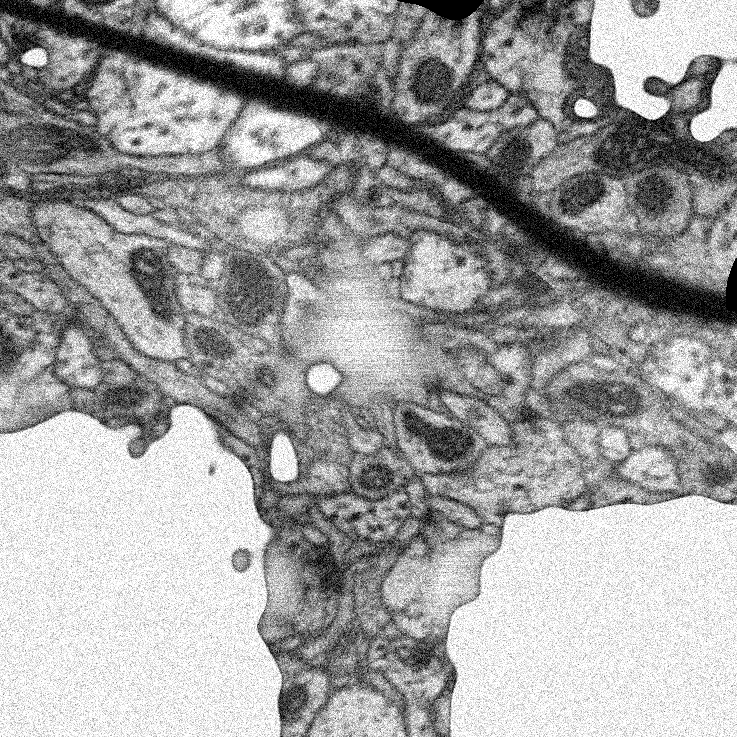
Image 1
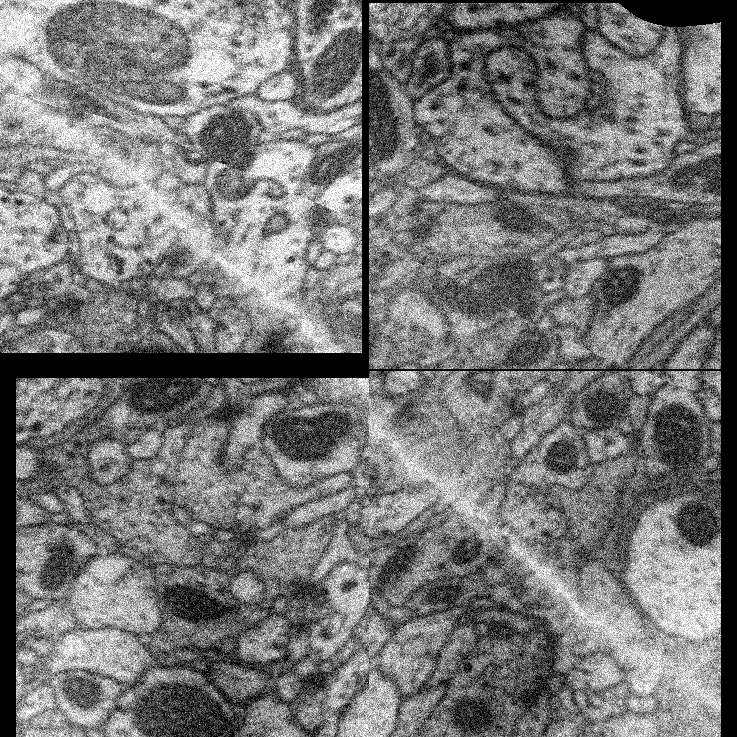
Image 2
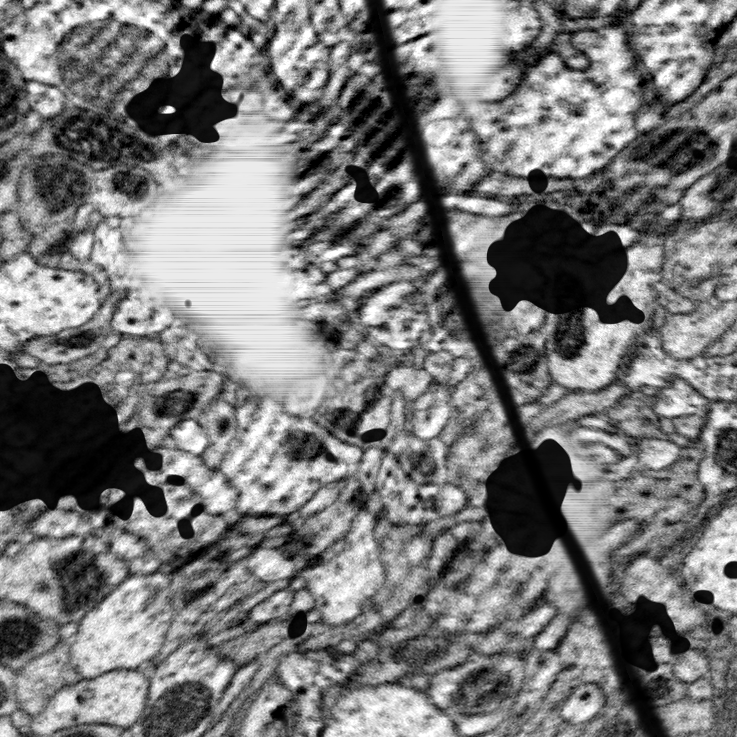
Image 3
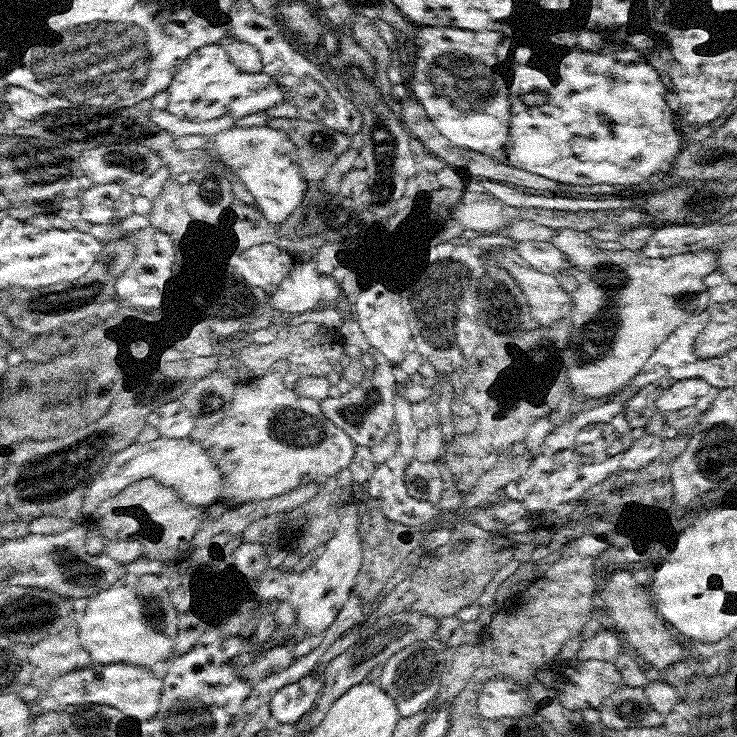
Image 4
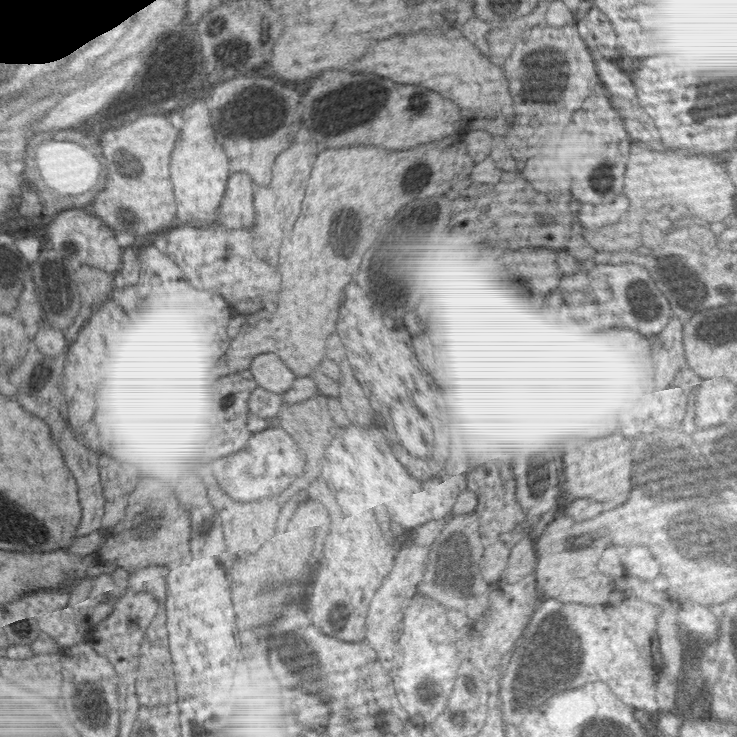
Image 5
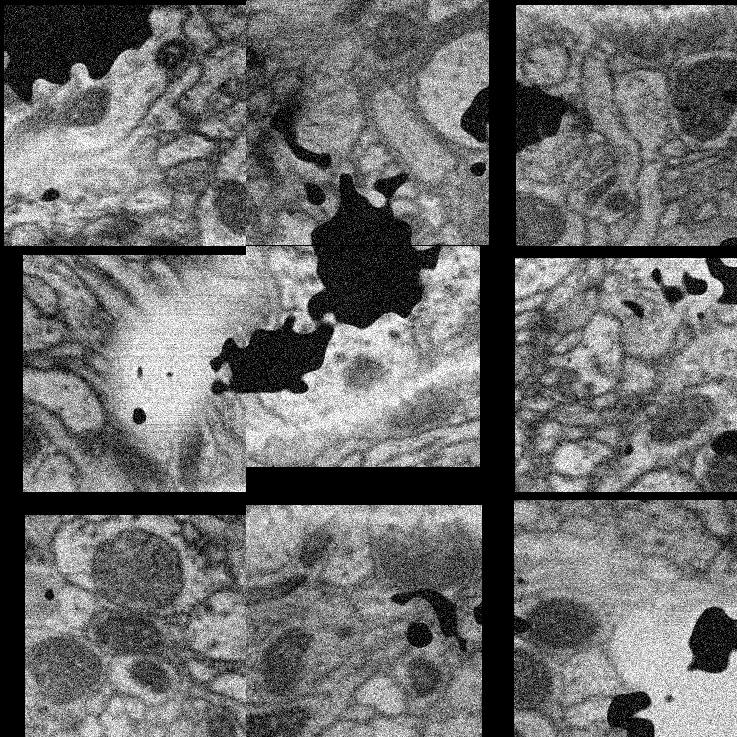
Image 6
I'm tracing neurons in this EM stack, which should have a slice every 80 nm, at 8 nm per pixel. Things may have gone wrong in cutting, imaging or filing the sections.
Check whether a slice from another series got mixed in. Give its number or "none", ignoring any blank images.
5

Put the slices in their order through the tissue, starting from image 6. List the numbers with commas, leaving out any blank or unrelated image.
6, 4, 3, 1, 2

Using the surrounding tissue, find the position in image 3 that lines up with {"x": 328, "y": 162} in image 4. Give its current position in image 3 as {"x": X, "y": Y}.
{"x": 317, "y": 179}

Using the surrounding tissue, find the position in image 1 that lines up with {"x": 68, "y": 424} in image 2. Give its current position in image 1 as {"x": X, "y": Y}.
{"x": 702, "y": 430}

